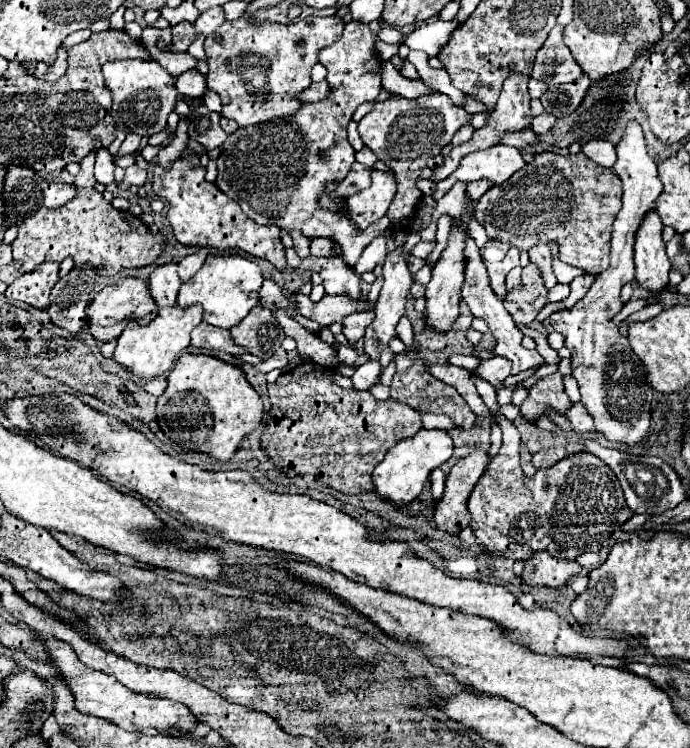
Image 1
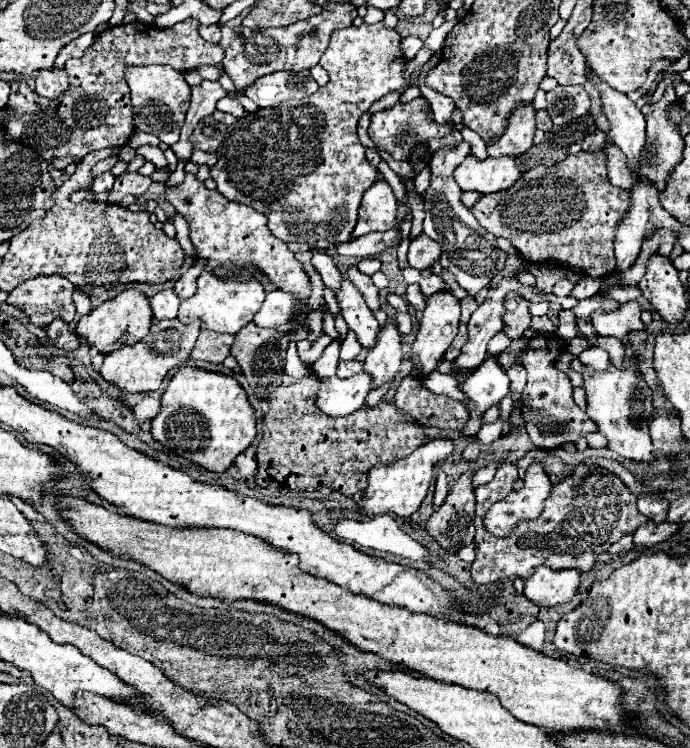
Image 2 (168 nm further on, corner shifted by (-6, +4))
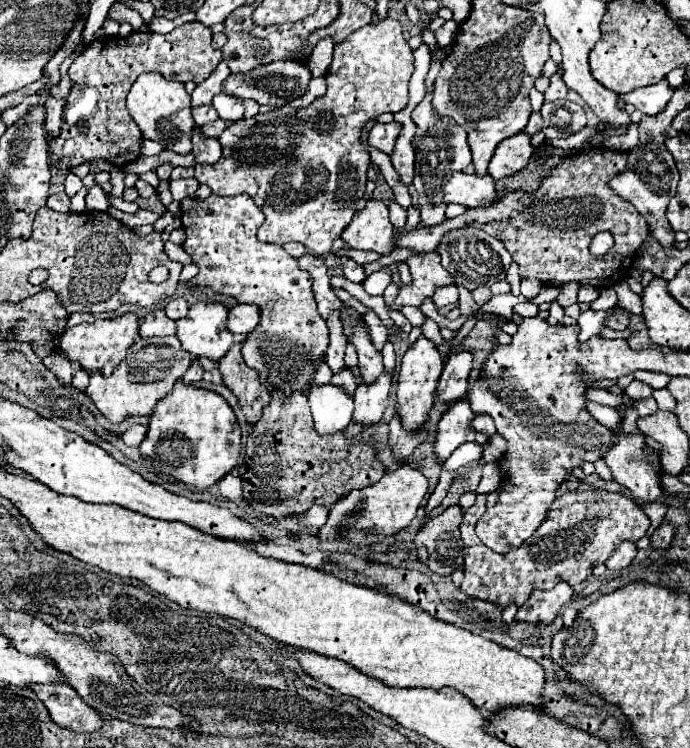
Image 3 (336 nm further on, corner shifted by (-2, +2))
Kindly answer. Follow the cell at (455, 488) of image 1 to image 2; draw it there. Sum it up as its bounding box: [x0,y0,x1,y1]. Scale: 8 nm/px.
[426,471,474,551]

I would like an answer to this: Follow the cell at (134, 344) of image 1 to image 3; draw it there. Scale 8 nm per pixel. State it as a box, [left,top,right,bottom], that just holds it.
[86,337,190,425]

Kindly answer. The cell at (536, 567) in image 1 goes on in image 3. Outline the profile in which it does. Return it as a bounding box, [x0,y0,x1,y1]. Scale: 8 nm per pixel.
[516,585,572,623]

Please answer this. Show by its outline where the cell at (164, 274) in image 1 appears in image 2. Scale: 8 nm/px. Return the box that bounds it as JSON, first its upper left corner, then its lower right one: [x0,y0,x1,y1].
[150,289,180,319]

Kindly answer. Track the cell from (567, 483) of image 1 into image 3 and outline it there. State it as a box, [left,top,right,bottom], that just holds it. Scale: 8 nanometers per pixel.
[460,489,650,609]

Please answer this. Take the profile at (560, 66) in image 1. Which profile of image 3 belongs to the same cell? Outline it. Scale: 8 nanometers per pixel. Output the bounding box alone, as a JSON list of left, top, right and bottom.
[544,73,568,101]

